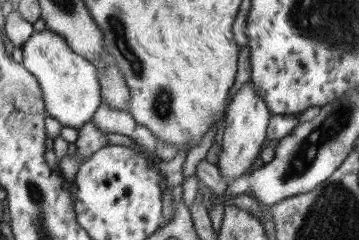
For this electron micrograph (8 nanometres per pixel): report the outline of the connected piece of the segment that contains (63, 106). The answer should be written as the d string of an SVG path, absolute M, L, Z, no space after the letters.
M49 29L32 32L31 36L21 45L22 66L29 72L43 97L46 116L51 116L62 127L79 130L87 122L92 121L93 113L101 104L101 90L97 70L87 59L75 54L65 39Z

